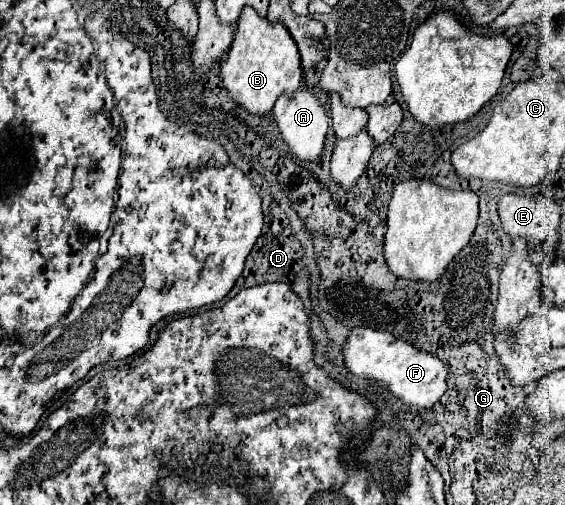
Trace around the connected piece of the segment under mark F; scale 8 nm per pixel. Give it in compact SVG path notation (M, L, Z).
M364 327L354 329L344 345L344 363L354 375L382 383L384 389L388 389L408 405L432 407L448 391L448 363L432 357L422 349L416 349L414 345L386 331Z

